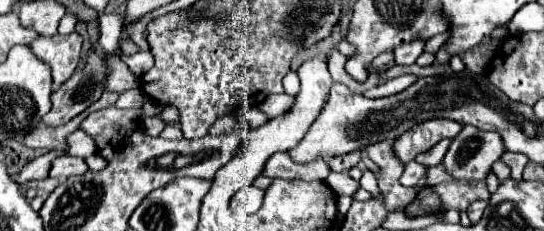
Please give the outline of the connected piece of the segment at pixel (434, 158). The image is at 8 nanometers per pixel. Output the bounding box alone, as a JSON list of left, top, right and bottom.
[416,138,452,166]

